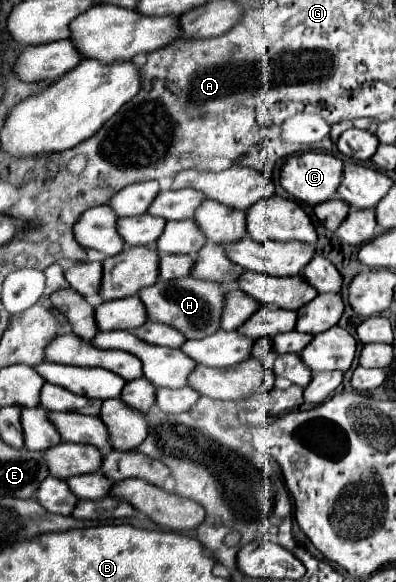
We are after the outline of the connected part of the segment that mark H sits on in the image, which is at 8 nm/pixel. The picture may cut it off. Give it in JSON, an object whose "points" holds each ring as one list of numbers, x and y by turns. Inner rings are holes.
{"points":[[185,276,179,280,159,280,157,284,147,286,139,292,139,298,147,308,149,320,165,322,177,328,179,332,183,332,189,340,205,338,219,330,225,296,227,296,225,284,217,284,211,280,199,280,193,276]]}

